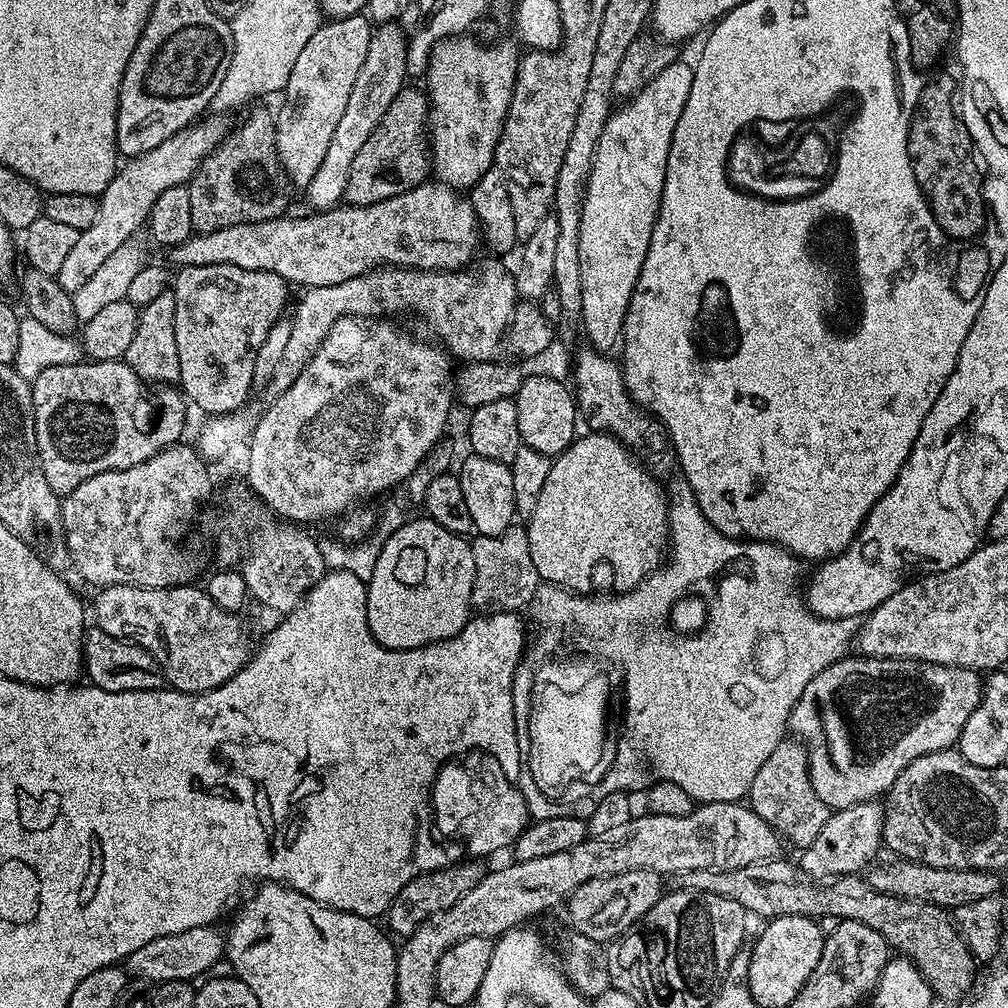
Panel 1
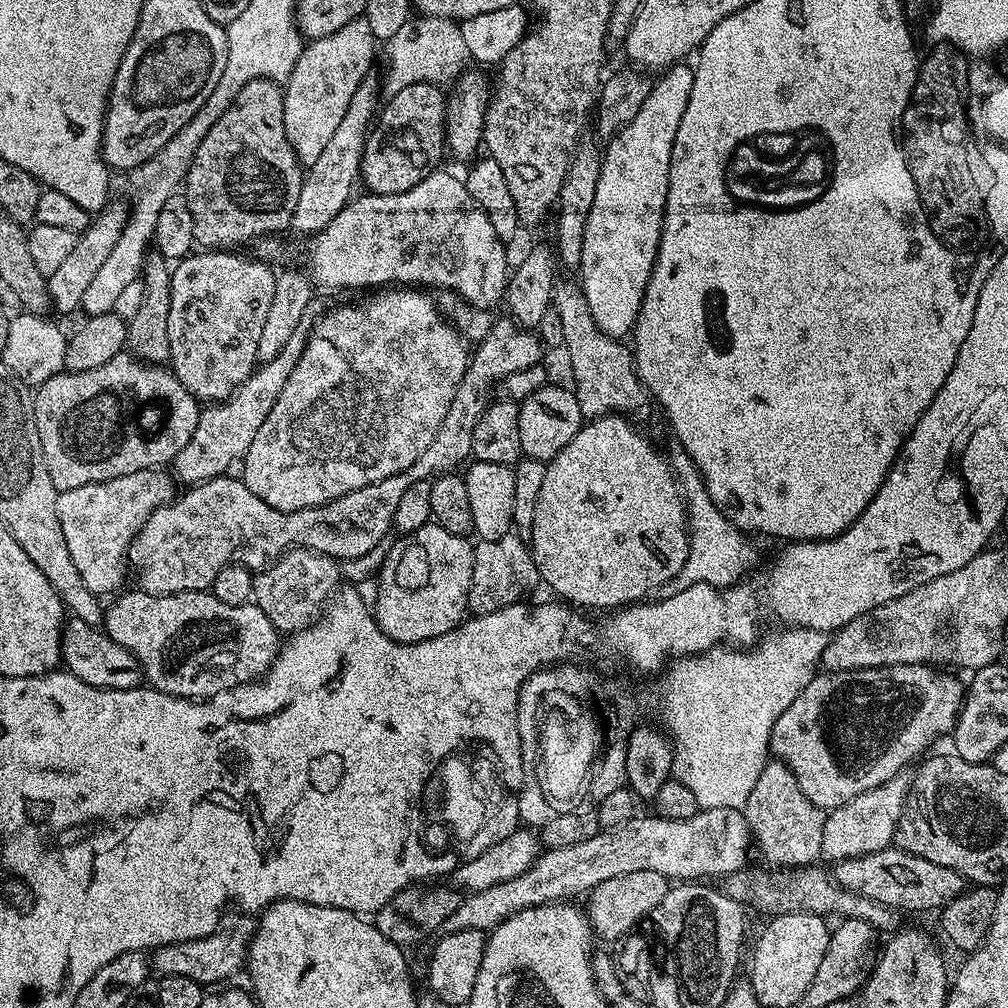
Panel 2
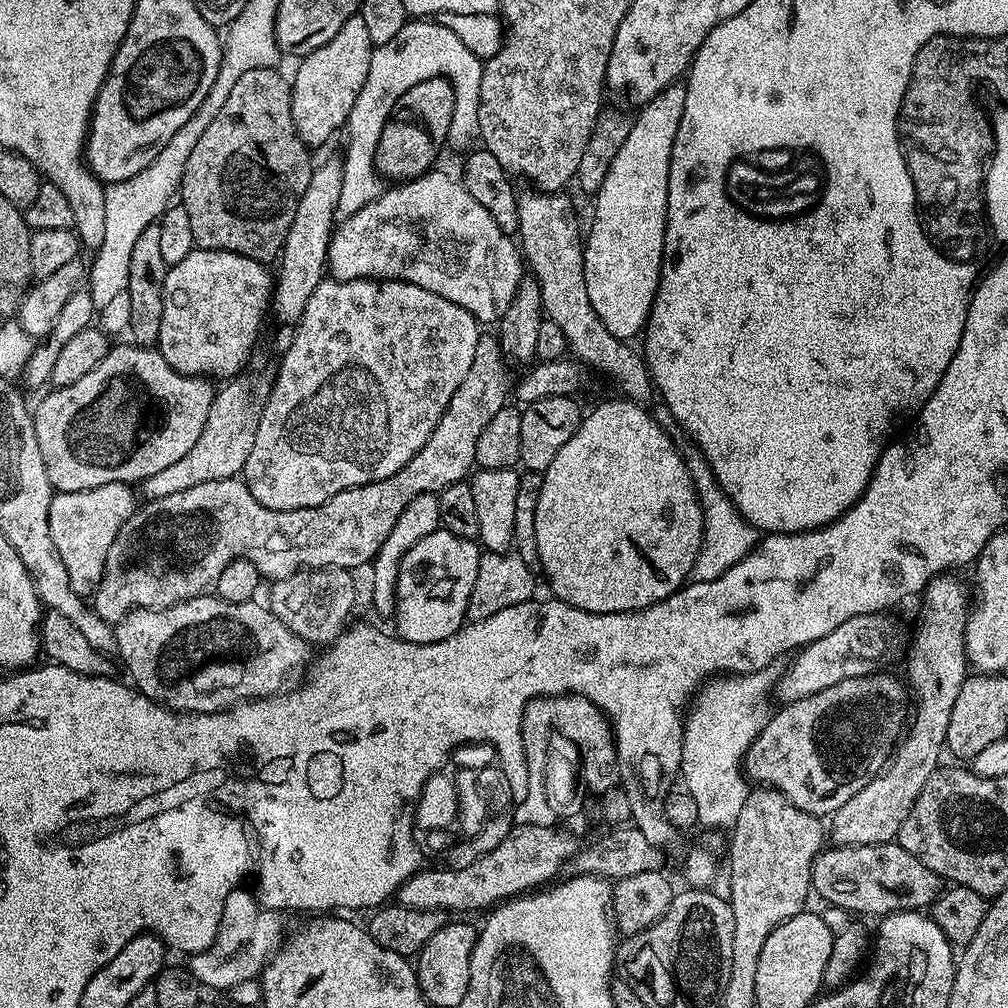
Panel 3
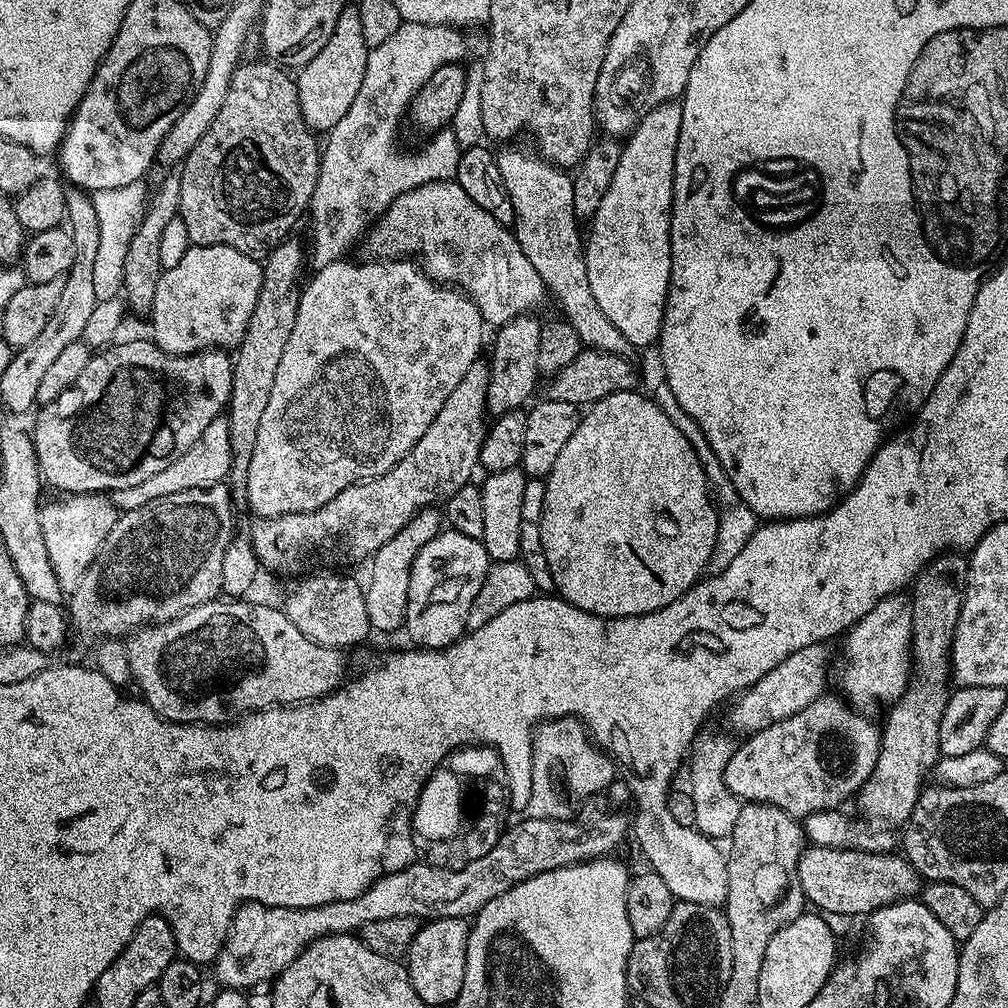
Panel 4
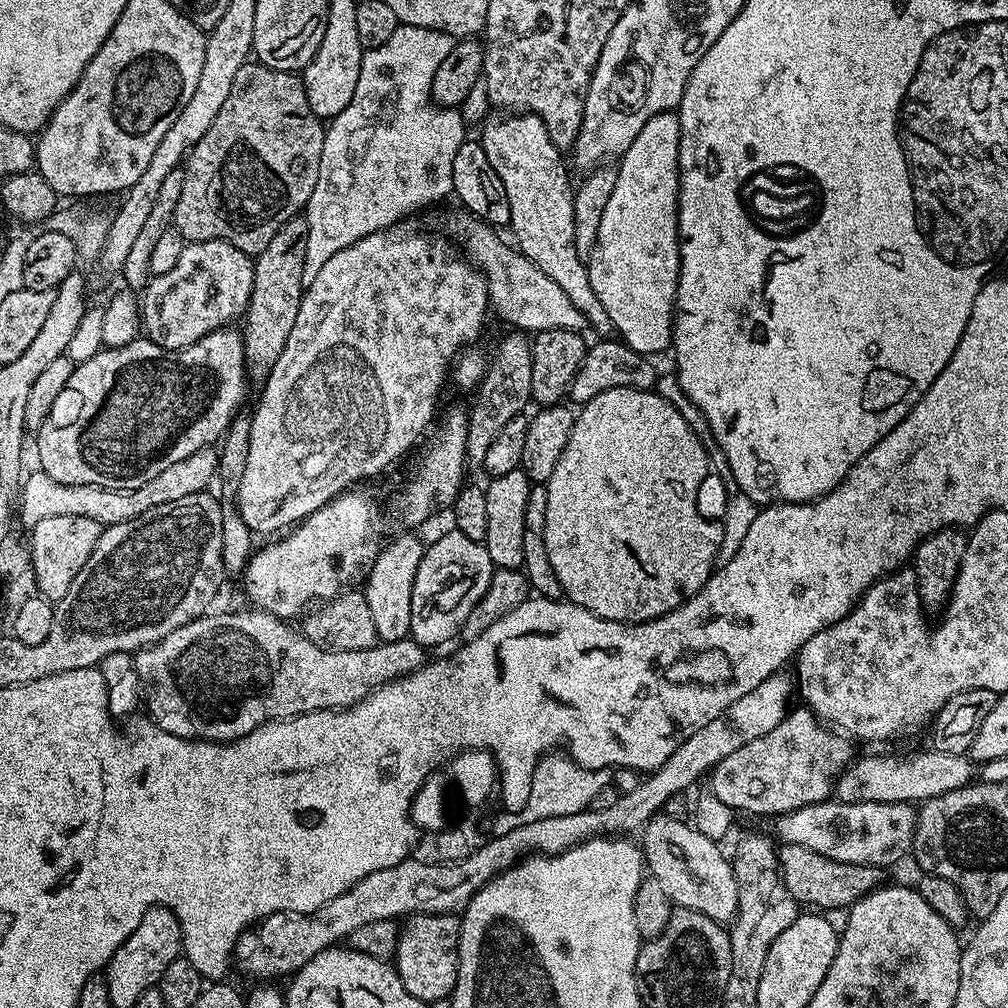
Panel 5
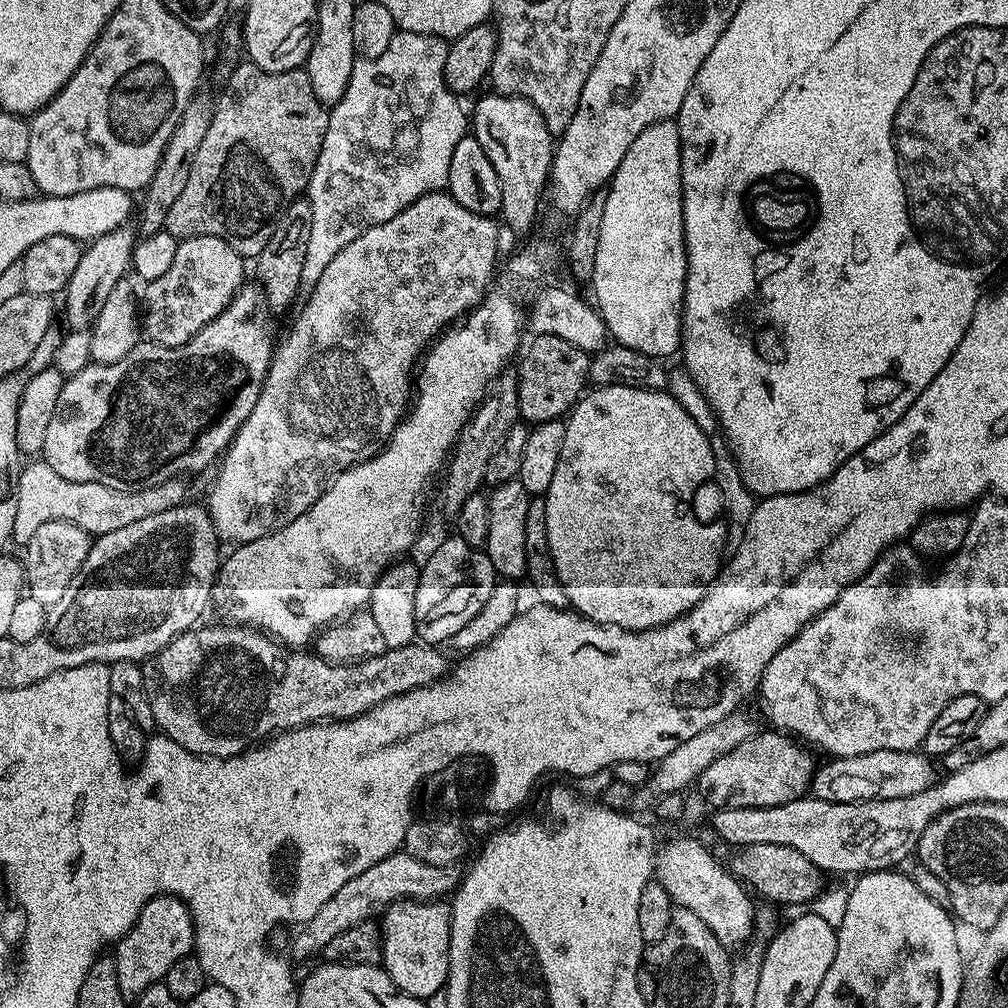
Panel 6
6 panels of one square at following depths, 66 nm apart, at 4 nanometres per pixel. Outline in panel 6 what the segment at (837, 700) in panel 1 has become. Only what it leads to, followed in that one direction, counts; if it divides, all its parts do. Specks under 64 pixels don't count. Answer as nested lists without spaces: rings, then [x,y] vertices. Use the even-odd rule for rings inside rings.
[[[767,730],[761,734],[754,734],[742,746],[734,746],[730,754],[722,754],[718,762],[710,762],[698,781],[698,788],[704,791],[704,796],[713,804],[713,809],[721,808],[765,808],[766,806],[782,806],[786,802],[799,800],[809,791],[812,782],[814,763],[813,753],[803,747],[796,748],[797,741],[793,737],[775,730]]]

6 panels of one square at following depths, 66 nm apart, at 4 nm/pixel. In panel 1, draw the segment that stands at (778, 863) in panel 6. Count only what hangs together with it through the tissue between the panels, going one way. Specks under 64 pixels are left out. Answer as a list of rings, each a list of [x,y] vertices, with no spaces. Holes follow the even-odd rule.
[[[893,859],[893,864],[884,864],[866,876],[871,888],[885,892],[891,896],[900,896],[904,900],[922,900],[926,904],[933,904],[945,910],[955,910],[958,906],[966,906],[978,902],[987,896],[996,896],[1000,880],[996,872],[982,872],[978,868],[935,868],[929,864],[921,864],[918,860]]]

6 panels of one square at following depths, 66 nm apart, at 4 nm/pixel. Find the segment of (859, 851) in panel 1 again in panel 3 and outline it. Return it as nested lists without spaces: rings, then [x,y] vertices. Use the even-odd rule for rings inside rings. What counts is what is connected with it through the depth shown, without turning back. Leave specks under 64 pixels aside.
[[[941,574],[939,576],[932,577],[924,586],[922,593],[922,599],[924,601],[920,604],[920,617],[916,620],[916,633],[912,636],[912,646],[908,650],[908,676],[906,675],[906,684],[912,692],[916,695],[916,713],[911,713],[910,716],[910,728],[912,724],[912,733],[905,735],[901,739],[900,743],[896,746],[896,751],[893,752],[891,761],[887,768],[883,772],[877,774],[873,780],[870,781],[866,786],[862,786],[862,790],[858,790],[858,794],[854,794],[854,798],[850,798],[850,802],[846,802],[836,813],[831,817],[830,823],[830,836],[832,836],[837,845],[841,844],[886,844],[895,841],[900,835],[900,828],[906,822],[906,818],[912,813],[912,807],[914,802],[918,802],[918,794],[922,794],[922,786],[926,786],[926,782],[936,773],[937,768],[941,767],[942,760],[940,760],[940,748],[942,752],[942,745],[946,738],[946,730],[950,726],[950,710],[954,706],[954,698],[958,698],[958,690],[964,685],[964,681],[968,679],[970,675],[970,665],[968,662],[968,656],[964,653],[964,635],[966,634],[966,622],[968,621],[968,614],[970,611],[970,598],[966,596],[964,590],[964,584],[959,580],[959,575],[956,574]]]

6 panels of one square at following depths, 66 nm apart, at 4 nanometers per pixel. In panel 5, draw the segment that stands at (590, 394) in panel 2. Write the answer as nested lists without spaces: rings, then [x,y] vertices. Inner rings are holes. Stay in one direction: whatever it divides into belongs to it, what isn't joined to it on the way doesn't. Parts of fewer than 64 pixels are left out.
[[[496,114],[493,120],[484,124],[484,133],[478,136],[481,146],[486,150],[486,158],[490,158],[490,166],[498,170],[498,178],[502,178],[502,186],[506,186],[506,198],[510,201],[510,233],[515,247],[521,256],[542,270],[554,283],[582,310],[587,327],[593,328],[600,338],[613,335],[614,329],[610,322],[610,314],[606,314],[602,302],[598,302],[598,294],[594,294],[594,286],[590,286],[588,265],[574,250],[574,206],[572,205],[573,181],[568,181],[568,172],[564,169],[561,149],[554,146],[542,118],[531,114]]]

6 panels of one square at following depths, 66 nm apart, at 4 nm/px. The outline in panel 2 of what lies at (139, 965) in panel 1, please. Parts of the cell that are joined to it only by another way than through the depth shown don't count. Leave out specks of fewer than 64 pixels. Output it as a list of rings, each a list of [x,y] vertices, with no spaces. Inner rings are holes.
[[[229,911],[223,917],[218,930],[214,930],[208,936],[196,936],[188,942],[174,942],[162,944],[151,953],[150,964],[157,968],[160,976],[181,976],[182,978],[194,978],[201,986],[216,984],[227,976],[232,976],[236,971],[245,967],[248,959],[248,944],[252,941],[254,920],[243,916],[240,912]]]

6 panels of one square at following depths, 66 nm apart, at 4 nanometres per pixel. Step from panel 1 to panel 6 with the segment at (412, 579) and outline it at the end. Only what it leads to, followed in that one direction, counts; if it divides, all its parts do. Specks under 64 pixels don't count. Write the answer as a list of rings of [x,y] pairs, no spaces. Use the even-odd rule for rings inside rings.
[[[452,534],[428,556],[428,561],[420,568],[418,594],[414,594],[414,626],[417,637],[423,643],[440,646],[451,641],[462,626],[470,622],[486,606],[490,590],[498,583],[494,566],[487,551],[472,548],[461,540],[459,535]]]

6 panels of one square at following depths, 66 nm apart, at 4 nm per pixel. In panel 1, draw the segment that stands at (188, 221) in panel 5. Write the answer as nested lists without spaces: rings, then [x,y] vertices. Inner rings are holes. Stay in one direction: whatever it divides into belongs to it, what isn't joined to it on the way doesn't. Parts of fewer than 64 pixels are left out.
[[[264,108],[254,109],[233,132],[231,129],[225,135],[224,141],[198,166],[186,187],[190,194],[192,226],[197,233],[284,216],[290,184],[280,167],[273,113]]]

